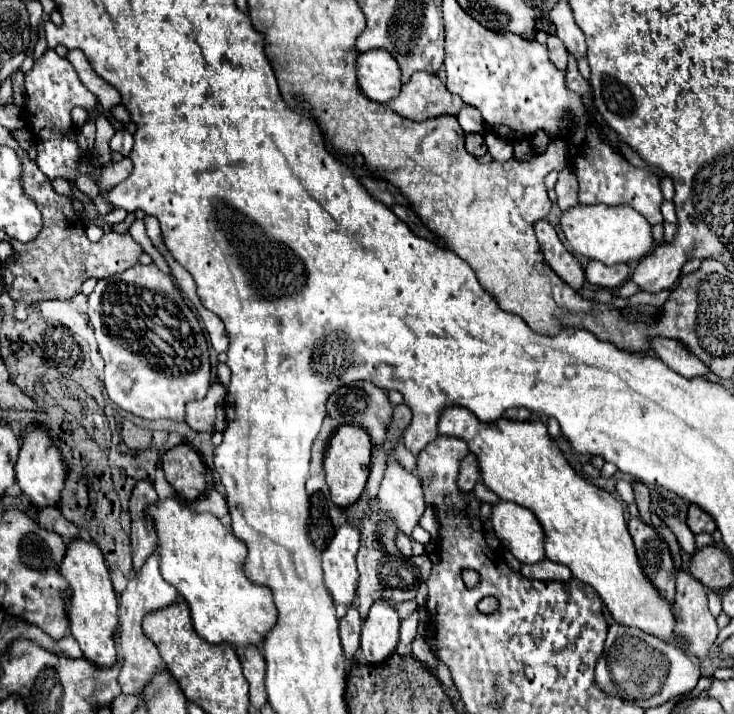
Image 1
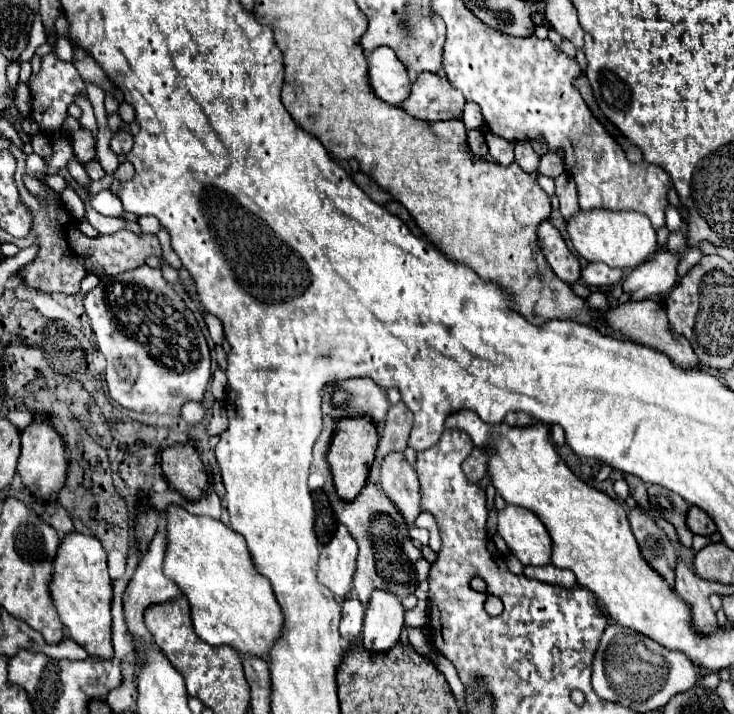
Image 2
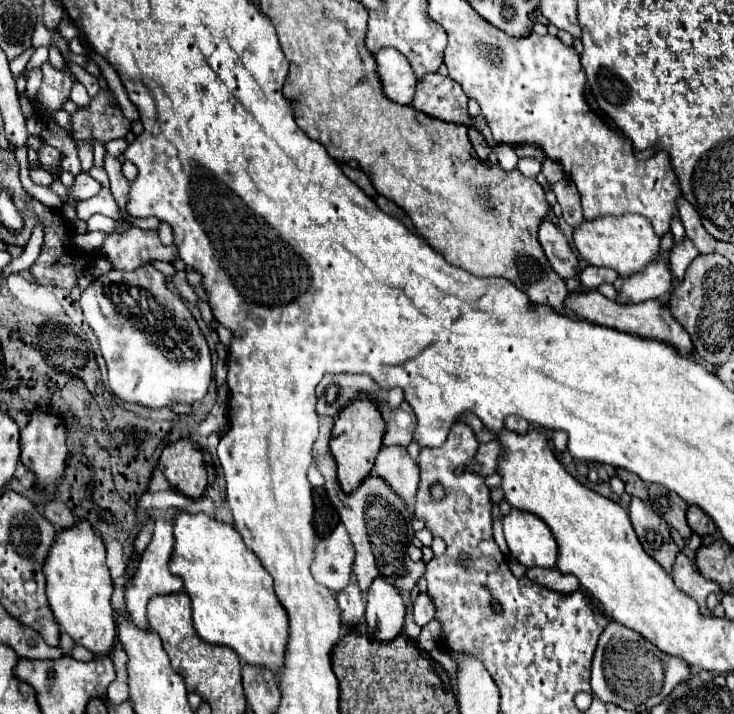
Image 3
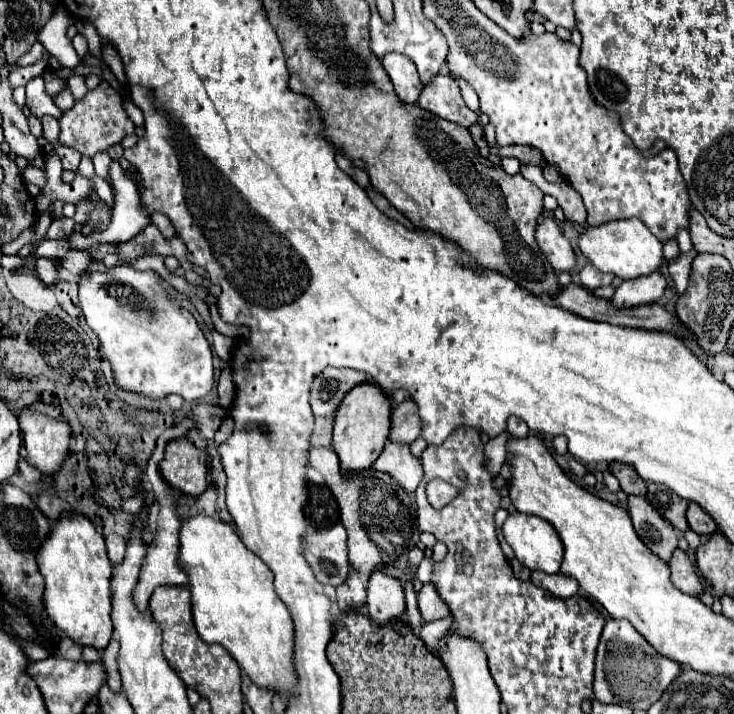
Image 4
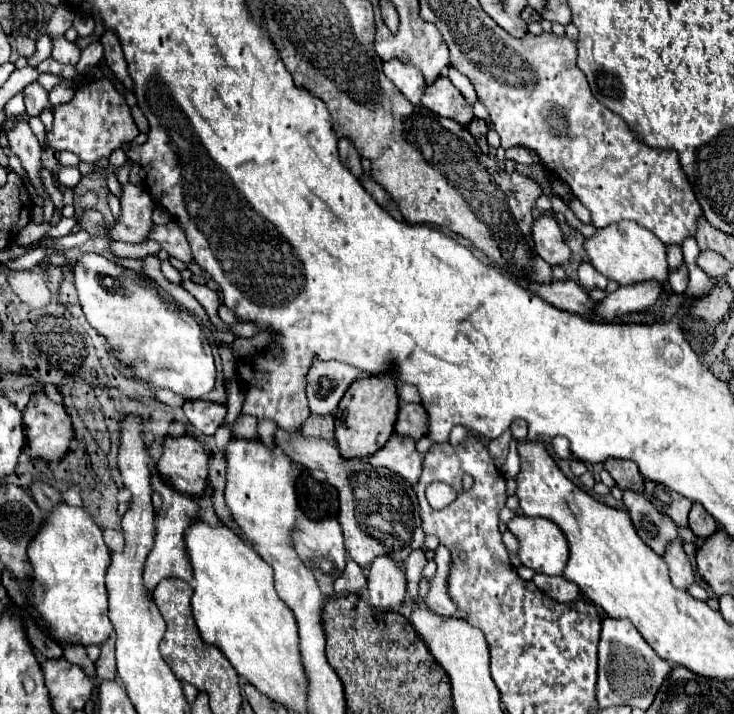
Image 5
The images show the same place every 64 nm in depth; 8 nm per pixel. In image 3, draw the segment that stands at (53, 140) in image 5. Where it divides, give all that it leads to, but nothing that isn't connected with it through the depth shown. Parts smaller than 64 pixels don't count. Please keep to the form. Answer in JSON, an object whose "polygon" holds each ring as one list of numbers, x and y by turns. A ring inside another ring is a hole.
{"polygon":[[102,88,88,106,76,108,70,114,70,126,70,138,76,144,84,142,90,146,124,138,132,130,132,122,122,114,110,88]]}

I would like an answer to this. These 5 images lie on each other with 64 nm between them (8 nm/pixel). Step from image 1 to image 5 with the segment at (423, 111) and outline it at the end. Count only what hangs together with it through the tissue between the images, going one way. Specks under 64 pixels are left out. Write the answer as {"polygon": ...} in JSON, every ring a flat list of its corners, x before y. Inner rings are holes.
{"polygon":[[440,76,434,84,426,88,422,106,464,126,474,118,472,104,462,96,462,92,450,82,448,76]]}

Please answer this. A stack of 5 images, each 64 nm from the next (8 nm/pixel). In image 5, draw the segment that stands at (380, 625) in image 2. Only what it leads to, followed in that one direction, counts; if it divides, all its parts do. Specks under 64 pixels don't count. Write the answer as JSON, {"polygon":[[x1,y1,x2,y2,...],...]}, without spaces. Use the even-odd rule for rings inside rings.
{"polygon":[[388,554,374,558,368,570,368,602,376,610,396,610,406,598,406,572]]}

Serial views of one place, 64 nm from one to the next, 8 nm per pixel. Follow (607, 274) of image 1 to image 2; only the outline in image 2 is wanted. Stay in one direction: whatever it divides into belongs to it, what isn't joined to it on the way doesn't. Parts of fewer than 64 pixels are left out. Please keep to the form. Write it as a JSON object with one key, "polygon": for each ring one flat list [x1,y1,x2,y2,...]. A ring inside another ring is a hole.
{"polygon":[[588,264,582,270,582,282,590,288,600,288,600,286,614,286,624,278,622,270,612,270,610,266,604,264]]}

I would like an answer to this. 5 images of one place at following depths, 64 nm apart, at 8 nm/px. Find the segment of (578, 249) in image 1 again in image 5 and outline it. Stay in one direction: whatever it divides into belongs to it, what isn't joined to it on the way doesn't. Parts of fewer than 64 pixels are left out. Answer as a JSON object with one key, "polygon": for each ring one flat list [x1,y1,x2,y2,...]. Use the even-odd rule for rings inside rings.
{"polygon":[[618,222,610,224,596,232,596,236,584,242,584,248,590,256,592,266,604,274,608,280,618,284,640,284,640,282,656,282,664,288,670,268,666,258,666,244,660,242,650,230,636,226,636,222]]}

